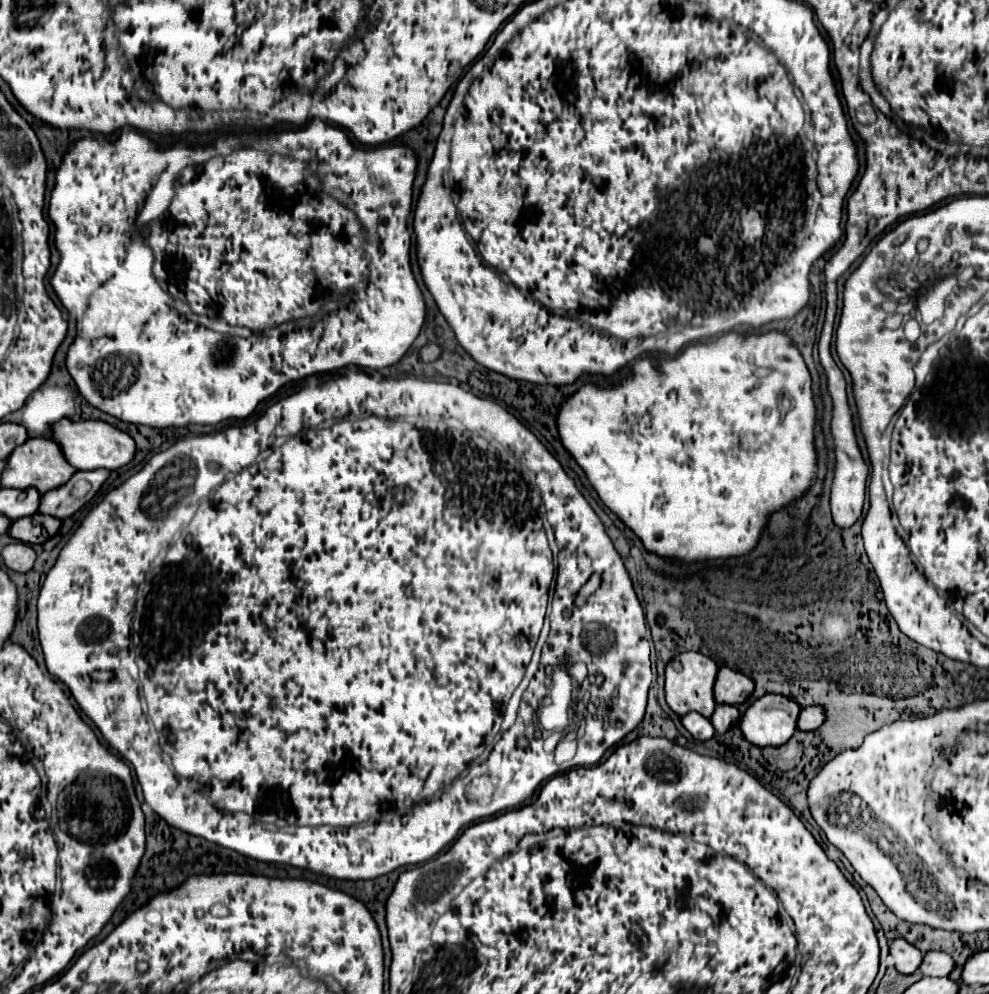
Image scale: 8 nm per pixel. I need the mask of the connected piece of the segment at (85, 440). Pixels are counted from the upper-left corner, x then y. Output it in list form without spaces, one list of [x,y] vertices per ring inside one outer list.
[[[61,419],[59,423],[53,423],[51,427],[53,439],[55,443],[59,443],[65,459],[71,463],[71,467],[75,467],[77,471],[91,471],[91,469],[119,469],[123,465],[127,465],[133,459],[135,453],[135,443],[133,439],[119,431],[117,427],[105,423],[105,421],[95,421],[95,419],[87,419],[87,421],[71,421],[71,419]]]

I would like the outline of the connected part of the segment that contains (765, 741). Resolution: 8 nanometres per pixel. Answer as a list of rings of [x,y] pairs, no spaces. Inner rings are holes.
[[[763,695],[741,717],[743,739],[757,747],[779,747],[795,733],[801,707],[783,695]]]

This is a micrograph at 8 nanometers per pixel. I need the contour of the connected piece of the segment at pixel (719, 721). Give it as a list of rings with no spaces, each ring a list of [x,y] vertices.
[[[717,705],[715,713],[711,715],[711,725],[717,733],[727,733],[739,721],[739,711],[733,705]]]

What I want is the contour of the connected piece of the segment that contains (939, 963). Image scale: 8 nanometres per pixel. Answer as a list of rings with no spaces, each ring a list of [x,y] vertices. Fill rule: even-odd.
[[[927,951],[923,953],[923,963],[919,965],[921,975],[931,977],[947,977],[953,969],[953,959],[943,951]]]

